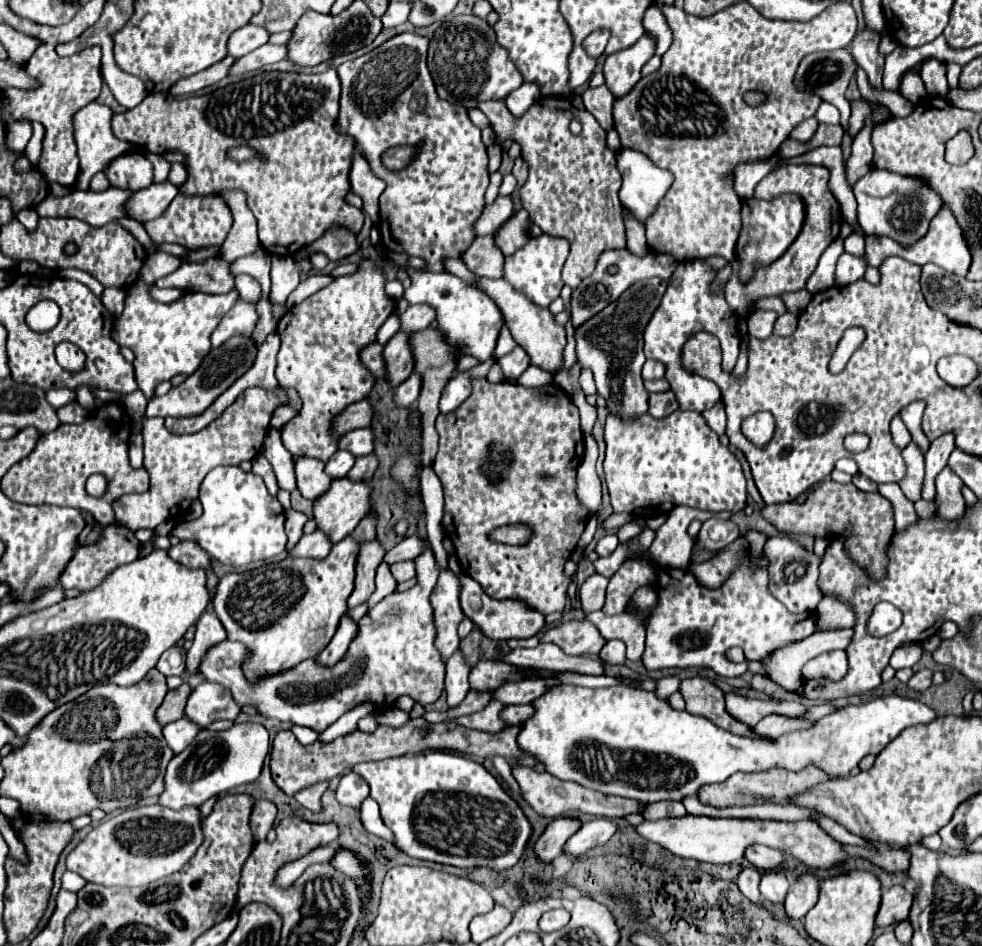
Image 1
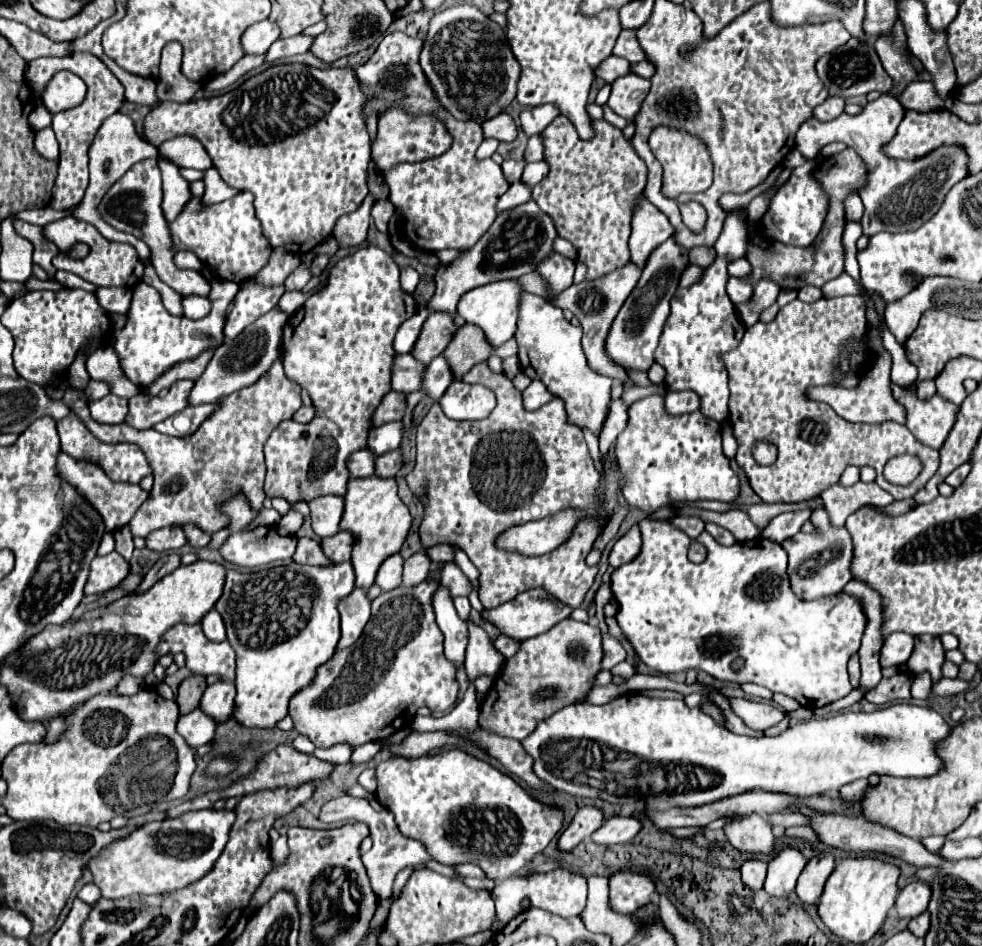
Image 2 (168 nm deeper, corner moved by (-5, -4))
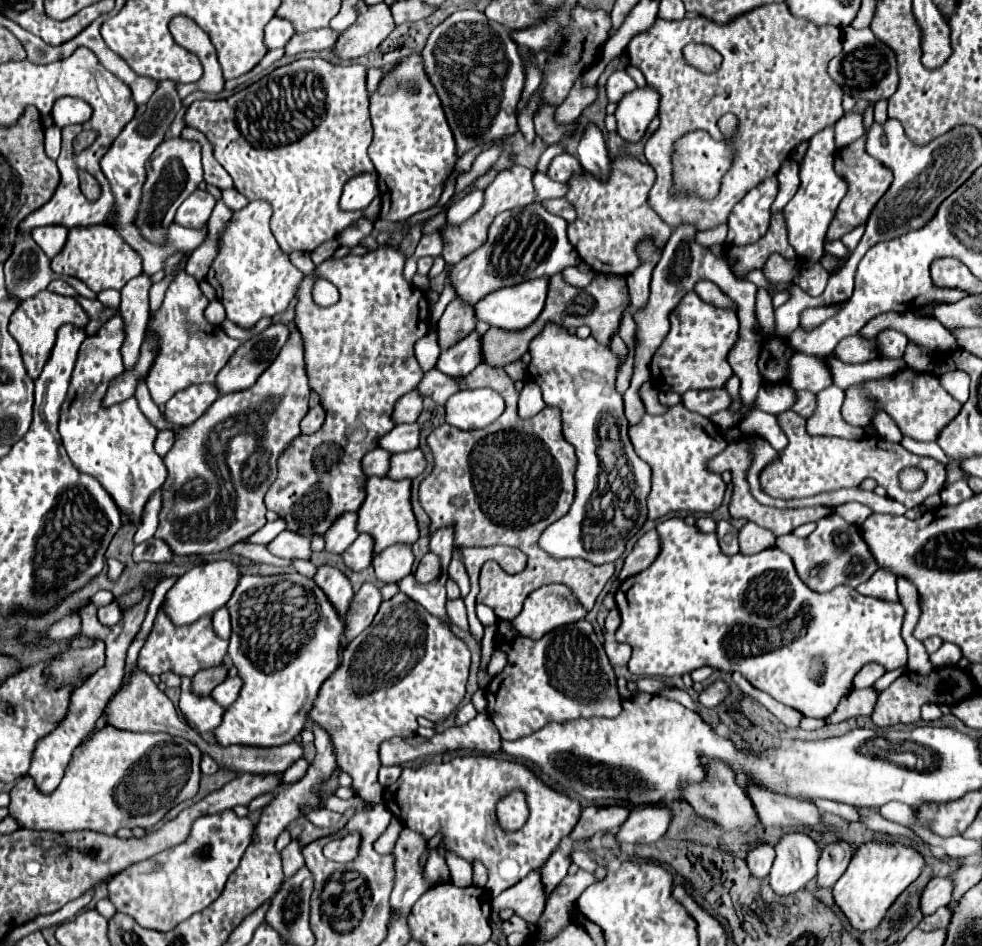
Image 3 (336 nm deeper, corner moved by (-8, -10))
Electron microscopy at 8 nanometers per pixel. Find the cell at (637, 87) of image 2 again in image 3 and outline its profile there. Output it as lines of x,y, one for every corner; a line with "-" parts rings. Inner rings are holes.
646,86
624,94
624,100
618,102
614,116
618,120
618,134
626,142
638,142
644,136
646,126
658,114
658,98
658,92

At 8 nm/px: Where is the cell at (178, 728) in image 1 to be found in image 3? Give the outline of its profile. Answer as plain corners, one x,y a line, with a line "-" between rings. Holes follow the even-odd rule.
182,678
182,696
180,696
180,710
188,726
196,732
214,732
222,720
224,710
216,706
212,698
198,698
190,692
190,678

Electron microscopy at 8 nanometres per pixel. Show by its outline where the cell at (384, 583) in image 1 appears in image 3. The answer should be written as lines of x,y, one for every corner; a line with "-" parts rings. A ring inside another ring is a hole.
392,546
380,552
380,556
374,558
372,566
380,582
398,584
402,578
406,578
412,572
412,562
414,556
410,546

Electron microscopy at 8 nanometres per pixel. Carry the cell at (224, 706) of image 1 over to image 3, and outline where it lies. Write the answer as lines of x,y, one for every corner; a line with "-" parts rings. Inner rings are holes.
238,676
234,678
226,678
222,684
218,684
214,690
212,690
212,698
222,706
222,708
228,708
240,694
240,688
242,688
242,680

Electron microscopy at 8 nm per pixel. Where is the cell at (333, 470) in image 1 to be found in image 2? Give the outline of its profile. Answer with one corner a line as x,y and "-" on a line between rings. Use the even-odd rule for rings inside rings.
363,448
359,452
355,452
353,456
349,456
349,464
347,464
351,476
373,476
375,472
375,454
369,448

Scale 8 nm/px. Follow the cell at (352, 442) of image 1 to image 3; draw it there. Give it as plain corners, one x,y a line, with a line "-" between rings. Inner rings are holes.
416,422
398,424
398,426
394,426
394,430
390,430
388,434
384,434
380,438
378,446
388,450
390,454
406,452
406,450
414,450
418,446
418,436
420,436
420,426

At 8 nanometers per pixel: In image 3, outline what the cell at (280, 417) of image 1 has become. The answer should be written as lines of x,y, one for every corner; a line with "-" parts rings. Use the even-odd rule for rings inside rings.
318,404
318,406
314,406
314,408
310,408
308,410
308,414
304,416
304,420
302,420
302,434
310,434
310,432
316,432
320,426
322,426
322,422
324,422
324,408

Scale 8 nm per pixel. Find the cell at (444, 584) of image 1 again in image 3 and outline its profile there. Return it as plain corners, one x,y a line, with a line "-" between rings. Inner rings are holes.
454,548
454,556
452,556
452,562
448,566
448,576
460,586
462,590
462,598
466,598
468,590
470,590
470,580
468,580
468,574
464,570
464,564
460,562
460,554
458,554
458,548

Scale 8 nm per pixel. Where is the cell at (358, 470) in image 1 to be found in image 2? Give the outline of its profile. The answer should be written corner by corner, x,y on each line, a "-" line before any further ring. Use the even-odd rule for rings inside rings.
393,450
389,454
381,454
377,456
377,464
375,464
375,474
381,478
391,478
399,472
399,468
403,466
403,456
401,450

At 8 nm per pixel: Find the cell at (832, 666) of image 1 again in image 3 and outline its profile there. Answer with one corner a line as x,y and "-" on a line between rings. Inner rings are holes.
668,518
664,522
660,522
656,526
656,532
660,536
660,554
658,558
640,574
634,574
630,578
626,578
620,588
616,590
616,604
622,616
622,622
618,626
618,630
614,632
614,638
618,642
626,642
632,646
632,658
628,662
628,668
632,674
638,676
656,676
656,678
672,678
672,676
682,676
688,674
696,668
702,666
710,666
714,670
720,672
740,672
754,688
770,694
772,698
776,698
778,702
802,712
804,716
812,716
812,718
828,718
842,696
846,696
852,688
852,678
854,674
868,662
878,662
882,664
886,670
896,670
906,666
906,642
900,636
900,628
902,628
902,618
904,618
904,608
900,602
892,604
886,600
878,600
878,598
870,598
864,596
860,592
856,592
850,586
838,586
826,594
816,594
812,592
796,574
792,558
788,554
784,554
778,548
766,548
758,554
746,556
746,554
734,554
734,556
726,556
722,554
716,534
704,534
698,532
694,526
688,526
682,518

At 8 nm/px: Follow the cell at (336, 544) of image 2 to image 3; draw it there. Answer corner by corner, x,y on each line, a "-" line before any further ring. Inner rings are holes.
360,534
356,538
356,542
352,542
352,546
342,554
344,564
350,570
364,570
372,564
372,538
368,534

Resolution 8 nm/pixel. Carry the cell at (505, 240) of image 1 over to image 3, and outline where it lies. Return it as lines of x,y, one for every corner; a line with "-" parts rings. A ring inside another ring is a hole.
532,202
520,210
508,210
494,218
488,240
450,270
450,284
456,296
468,306
474,306
486,294
504,286
514,286
532,278
554,276
566,266
578,266
580,256
566,238
566,222
548,214
540,202

